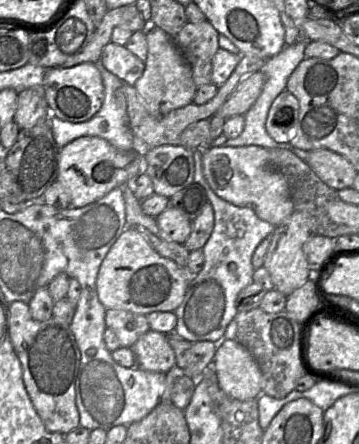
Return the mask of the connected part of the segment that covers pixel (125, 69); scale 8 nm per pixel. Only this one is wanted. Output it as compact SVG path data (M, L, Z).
M108 43L102 51L100 61L112 74L117 76L124 84L134 86L142 76L145 62L130 52L126 46Z

